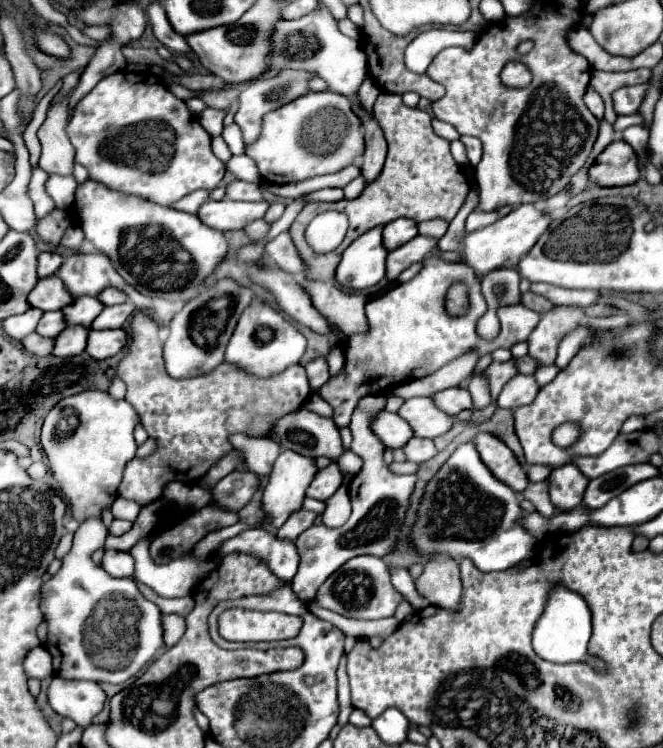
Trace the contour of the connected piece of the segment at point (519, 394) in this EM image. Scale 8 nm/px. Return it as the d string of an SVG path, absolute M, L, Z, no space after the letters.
M517 375L513 377L497 397L497 405L503 409L517 409L521 405L531 403L539 393L539 385L533 375Z

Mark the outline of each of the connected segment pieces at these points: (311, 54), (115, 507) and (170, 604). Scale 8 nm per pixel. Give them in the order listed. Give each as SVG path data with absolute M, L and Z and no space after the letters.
M323 5L301 19L279 21L279 25L275 25L271 33L269 65L273 69L301 69L315 73L329 85L329 91L347 97L357 95L359 85L367 75L367 57L363 53L363 45L343 35L337 29L337 21Z
M117 497L111 505L111 511L113 511L113 517L117 519L127 519L127 521L135 521L137 515L139 515L139 503L137 501L127 501L123 497Z
M139 585L139 589L143 591L143 595L145 595L147 599L151 599L153 603L159 605L159 609L161 609L163 615L167 615L167 613L177 613L177 615L181 615L181 617L187 617L187 615L191 613L191 609L195 607L193 597L185 597L185 599L161 599L161 597L157 597L153 591L149 591L149 589L143 587L143 585Z

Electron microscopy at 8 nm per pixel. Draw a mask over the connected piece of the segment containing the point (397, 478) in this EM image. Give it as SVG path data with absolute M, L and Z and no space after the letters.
M381 395L363 397L357 403L353 417L351 417L351 423L349 423L349 429L353 433L351 451L363 459L361 471L349 483L349 493L353 497L351 517L339 529L329 529L325 525L313 525L307 531L303 531L295 541L297 549L299 549L301 563L299 563L297 575L291 581L291 589L305 605L315 599L317 589L343 563L347 563L349 559L353 559L357 555L385 557L395 549L395 545L399 541L399 531L405 523L405 515L409 509L409 499L415 491L417 475L397 475L383 461L385 445L373 433L371 421L385 409L385 403L387 403L385 395L383 397Z

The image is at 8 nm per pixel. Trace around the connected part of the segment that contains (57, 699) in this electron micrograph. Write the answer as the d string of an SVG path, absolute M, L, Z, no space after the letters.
M53 677L49 691L51 709L64 718L72 719L84 730L92 724L93 718L104 708L107 695L93 681L75 681Z

